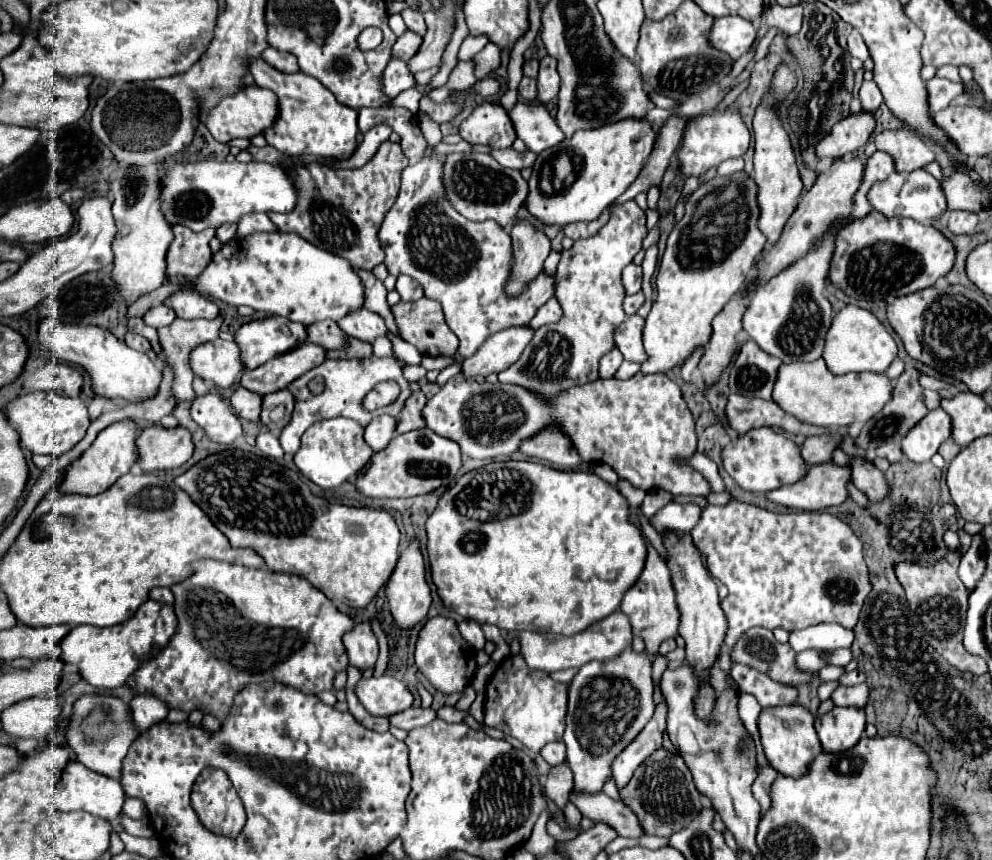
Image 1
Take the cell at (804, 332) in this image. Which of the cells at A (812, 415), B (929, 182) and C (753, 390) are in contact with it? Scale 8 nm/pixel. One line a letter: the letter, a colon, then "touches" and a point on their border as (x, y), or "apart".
A: touches (802, 361)
B: touches (873, 186)
C: touches (766, 351)

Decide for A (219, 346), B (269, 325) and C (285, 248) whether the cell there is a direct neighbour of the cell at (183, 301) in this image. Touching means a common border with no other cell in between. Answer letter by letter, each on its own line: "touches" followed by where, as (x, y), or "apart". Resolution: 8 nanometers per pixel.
A: apart
B: apart
C: touches (190, 289)

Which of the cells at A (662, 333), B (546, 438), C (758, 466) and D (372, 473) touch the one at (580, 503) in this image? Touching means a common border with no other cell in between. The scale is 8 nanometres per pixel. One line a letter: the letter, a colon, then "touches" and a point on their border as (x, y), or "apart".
A: apart
B: touches (558, 467)
C: apart
D: touches (454, 480)

